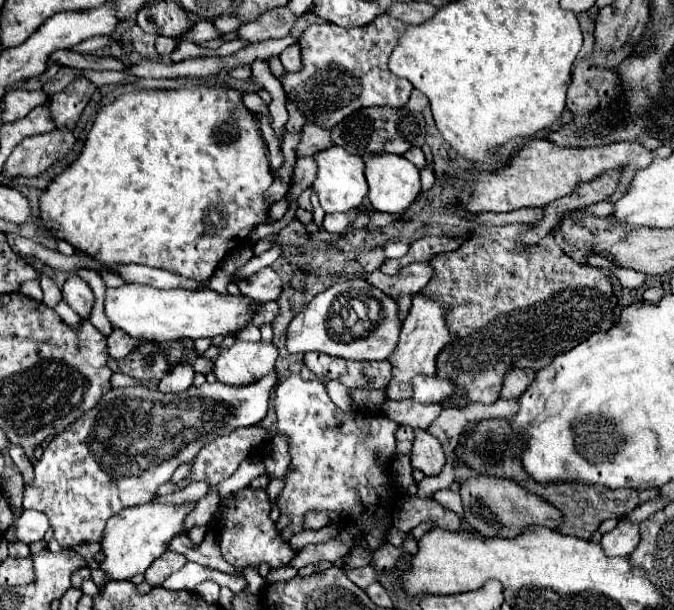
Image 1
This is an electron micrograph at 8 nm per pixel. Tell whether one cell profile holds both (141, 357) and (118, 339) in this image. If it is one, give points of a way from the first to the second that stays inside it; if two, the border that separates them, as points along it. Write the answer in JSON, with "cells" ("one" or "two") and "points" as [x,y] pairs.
{"cells":"two","points":[[109,357],[116,358],[116,360],[124,359],[146,340]]}

